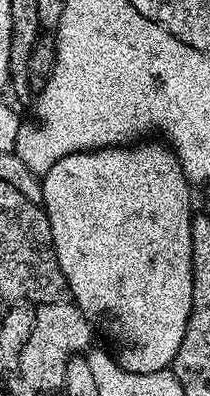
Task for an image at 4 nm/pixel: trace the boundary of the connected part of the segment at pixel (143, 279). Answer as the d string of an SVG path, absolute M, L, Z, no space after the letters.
M140 140L135 144L127 146L105 146L102 150L80 150L77 154L66 156L62 160L58 160L58 164L54 164L54 168L50 168L42 176L41 190L43 207L48 214L50 220L50 232L54 240L54 252L58 256L58 264L62 268L62 276L66 276L68 281L68 293L74 299L76 307L85 314L89 322L97 331L100 330L106 337L112 338L111 349L114 351L116 363L120 365L126 372L150 372L151 370L166 370L171 367L173 360L178 356L178 348L182 348L182 336L186 336L186 324L190 320L190 312L192 311L192 220L194 217L194 209L192 210L192 190L193 187L188 181L188 177L182 172L182 164L176 158L176 153L172 150L171 145L165 144L160 140Z

